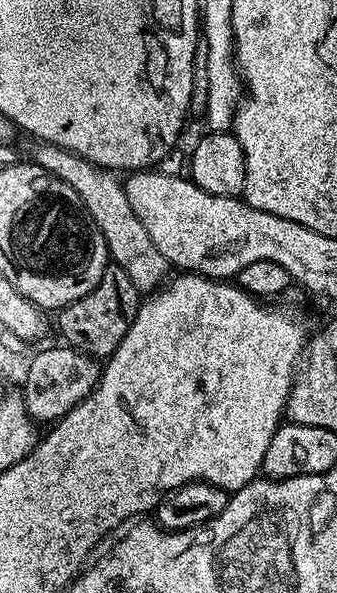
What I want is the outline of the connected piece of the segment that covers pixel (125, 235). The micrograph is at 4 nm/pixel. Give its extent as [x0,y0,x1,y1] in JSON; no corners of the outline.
[56,151,168,294]

